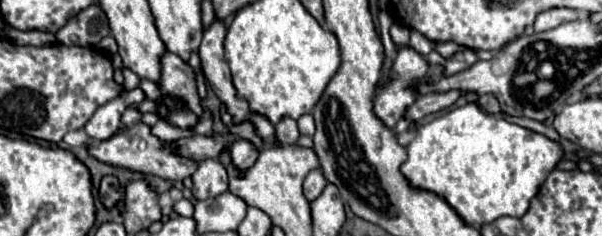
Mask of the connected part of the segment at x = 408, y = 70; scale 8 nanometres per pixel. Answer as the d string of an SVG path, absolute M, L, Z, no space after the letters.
M401 49L393 61L391 81L377 93L373 103L375 117L389 129L403 117L405 107L417 99L415 85L419 79L433 77L429 63L415 49Z

